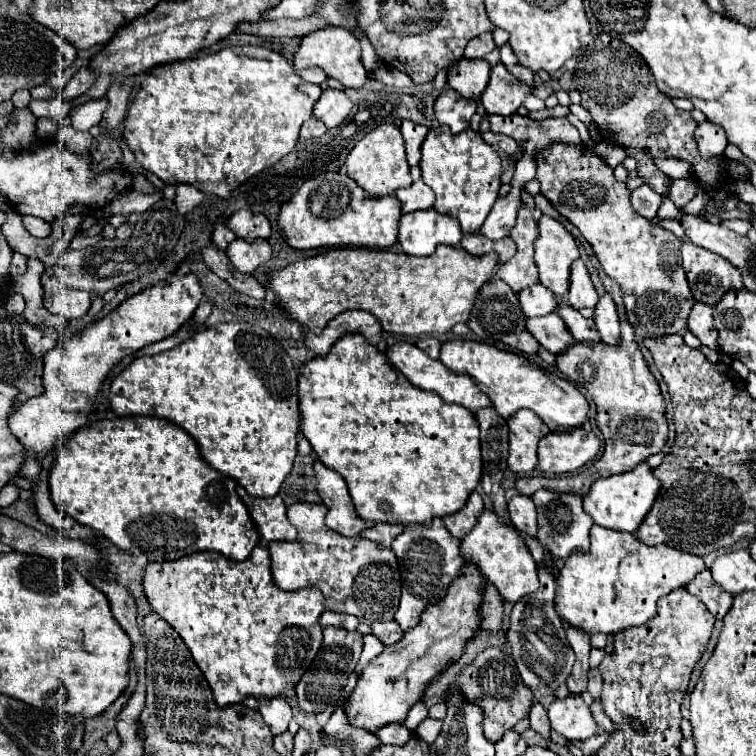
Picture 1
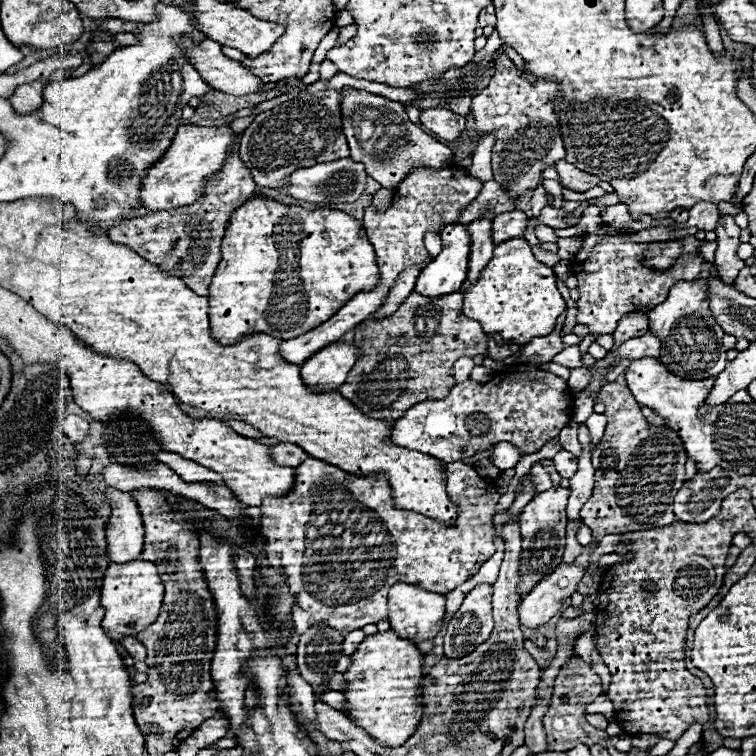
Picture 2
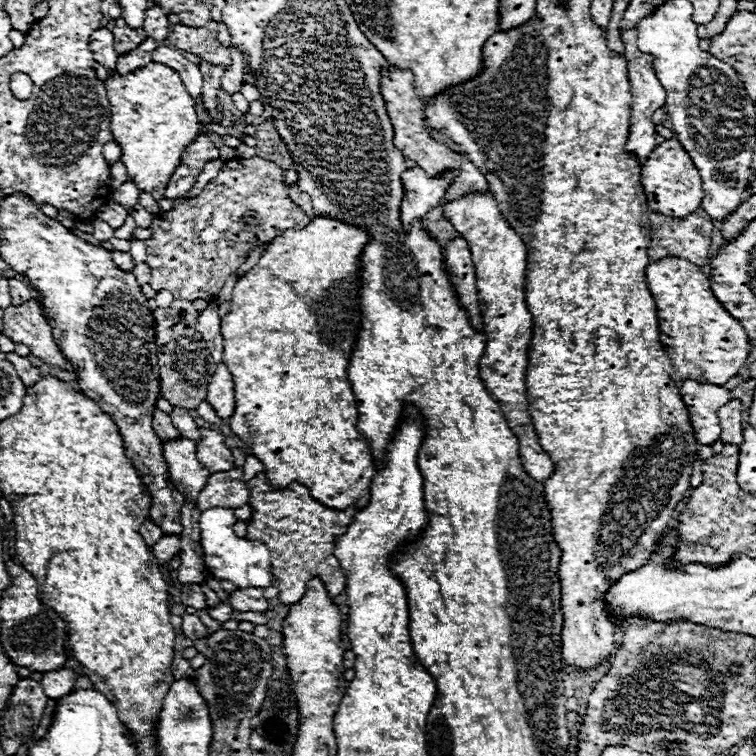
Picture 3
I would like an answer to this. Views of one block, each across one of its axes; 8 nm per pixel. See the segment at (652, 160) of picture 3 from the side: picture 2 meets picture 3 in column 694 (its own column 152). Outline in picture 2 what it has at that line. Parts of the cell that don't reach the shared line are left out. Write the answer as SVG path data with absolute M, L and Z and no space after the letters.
M182 124L172 140L168 152L150 170L146 170L144 186L140 190L140 202L144 208L172 210L196 202L206 188L206 182L222 170L226 158L234 146L234 130L230 126L194 126Z

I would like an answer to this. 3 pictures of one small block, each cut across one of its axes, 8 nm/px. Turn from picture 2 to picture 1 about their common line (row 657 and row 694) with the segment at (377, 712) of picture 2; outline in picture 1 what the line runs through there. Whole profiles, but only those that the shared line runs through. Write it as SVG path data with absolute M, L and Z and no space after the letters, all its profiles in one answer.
M478 568L470 572L470 576L458 576L454 584L450 584L448 594L442 602L426 608L420 616L420 624L412 630L406 630L398 644L384 648L380 656L376 656L358 678L358 684L346 702L346 714L350 722L374 732L376 728L406 720L406 714L414 702L418 702L428 684L454 660L460 658L464 644L476 636L478 632Z

